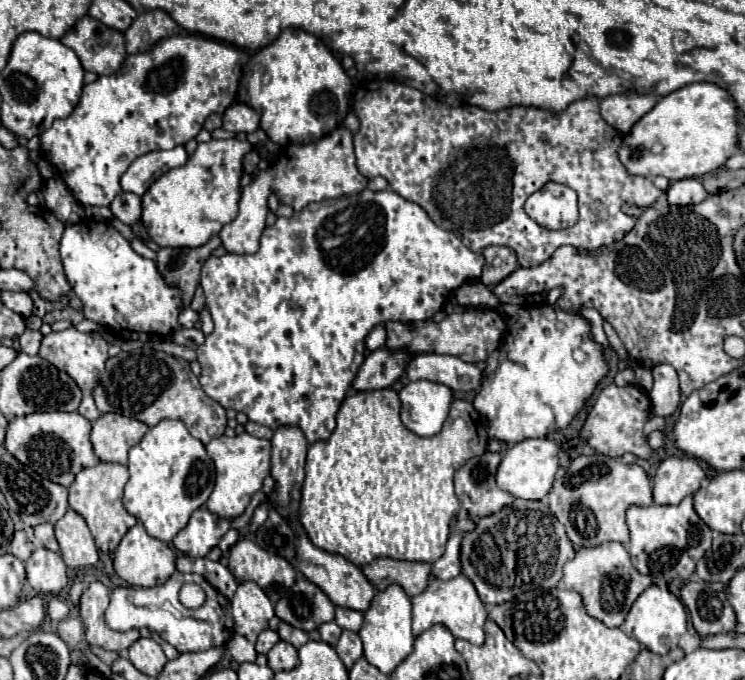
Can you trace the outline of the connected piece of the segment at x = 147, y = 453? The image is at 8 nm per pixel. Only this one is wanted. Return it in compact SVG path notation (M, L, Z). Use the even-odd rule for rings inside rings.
M162 419L156 427L150 427L144 439L130 449L128 471L130 471L130 479L124 487L124 507L130 515L140 519L140 523L146 527L146 533L150 537L160 539L164 543L170 543L174 535L178 535L178 531L182 531L188 525L192 513L208 501L216 479L214 461L208 457L204 443L192 437L182 421L172 421L172 419Z

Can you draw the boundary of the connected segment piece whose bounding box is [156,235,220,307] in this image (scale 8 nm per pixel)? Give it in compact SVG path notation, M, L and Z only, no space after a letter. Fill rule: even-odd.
M214 235L208 243L196 249L170 249L164 247L158 251L156 265L162 271L168 283L176 283L182 287L184 307L190 305L192 295L200 283L200 269L202 263L210 257L210 253L220 245L220 237Z

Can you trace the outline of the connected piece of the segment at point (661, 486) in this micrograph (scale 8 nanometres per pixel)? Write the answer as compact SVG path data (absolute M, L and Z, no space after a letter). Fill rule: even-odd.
M668 457L654 475L654 503L676 505L686 495L694 495L706 479L704 469L694 457Z

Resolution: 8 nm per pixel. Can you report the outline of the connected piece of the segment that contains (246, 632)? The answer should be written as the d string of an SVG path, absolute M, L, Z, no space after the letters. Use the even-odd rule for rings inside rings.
M246 581L238 585L236 595L232 597L232 613L234 631L250 643L256 643L258 633L264 631L274 617L274 605L254 581Z

